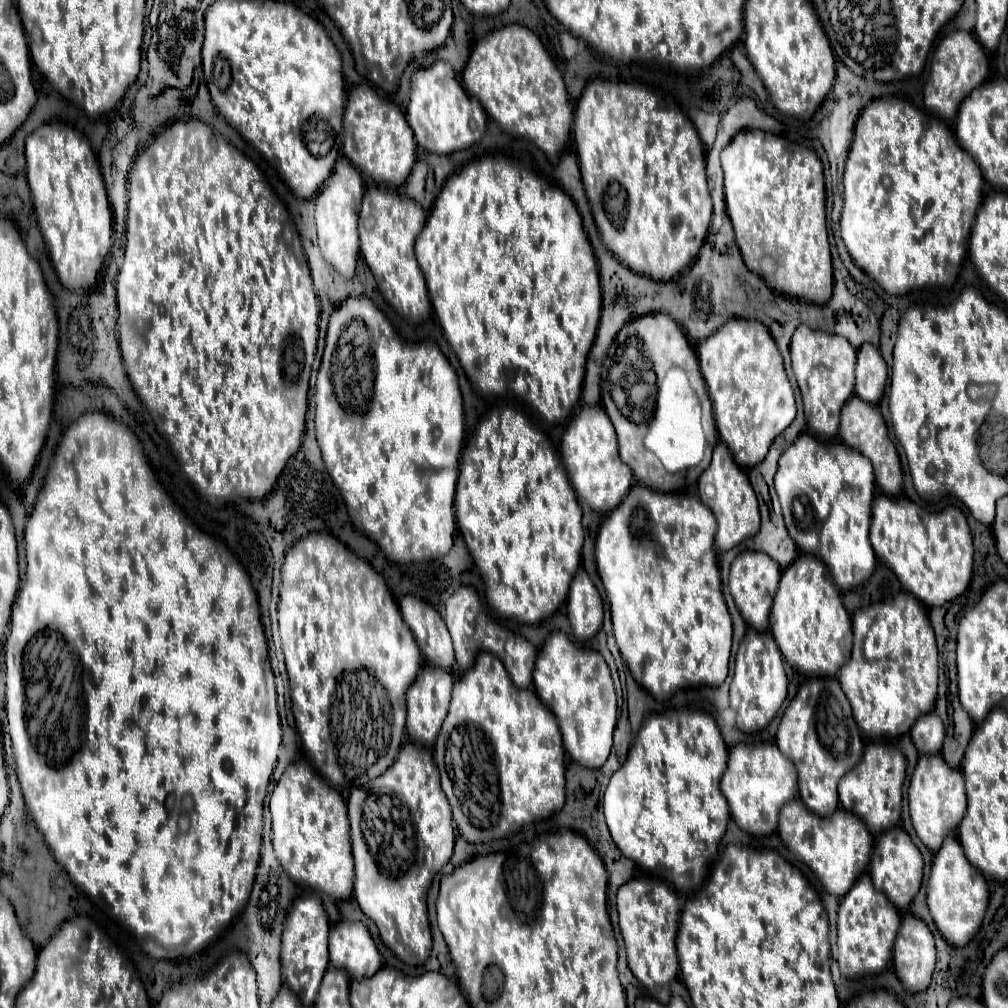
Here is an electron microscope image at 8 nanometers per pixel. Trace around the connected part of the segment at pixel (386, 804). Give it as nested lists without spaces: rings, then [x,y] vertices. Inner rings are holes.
[[[407,741],[401,747],[395,763],[359,791],[369,793],[369,797],[363,803],[363,797],[359,797],[357,789],[349,797],[351,843],[355,859],[355,899],[361,911],[377,923],[383,943],[399,959],[413,965],[423,965],[431,955],[431,929],[425,903],[427,889],[433,875],[439,873],[451,859],[455,845],[455,827],[449,801],[441,791],[433,753],[427,747]],[[367,819],[373,821],[371,829]],[[367,835],[375,835],[375,847],[371,847]]]

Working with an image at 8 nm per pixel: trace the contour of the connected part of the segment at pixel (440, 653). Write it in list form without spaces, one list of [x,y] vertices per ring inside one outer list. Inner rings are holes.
[[[413,595],[401,597],[399,609],[405,623],[411,627],[425,659],[435,667],[451,669],[455,663],[453,643],[449,629],[445,627],[445,621],[437,609]]]

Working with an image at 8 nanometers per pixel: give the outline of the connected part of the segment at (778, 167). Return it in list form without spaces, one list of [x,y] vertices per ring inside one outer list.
[[[747,129],[739,131],[735,139],[721,153],[721,163],[725,171],[725,201],[727,213],[733,221],[737,245],[747,267],[763,277],[769,287],[797,297],[807,303],[825,305],[833,291],[833,265],[831,265],[831,245],[825,225],[825,181],[823,165],[815,151],[793,145],[787,139],[759,131]]]

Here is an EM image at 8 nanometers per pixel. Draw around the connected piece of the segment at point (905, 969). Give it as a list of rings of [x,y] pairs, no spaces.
[[[907,913],[901,921],[893,949],[893,963],[905,989],[917,993],[929,985],[935,969],[935,941],[925,921],[913,913]]]

